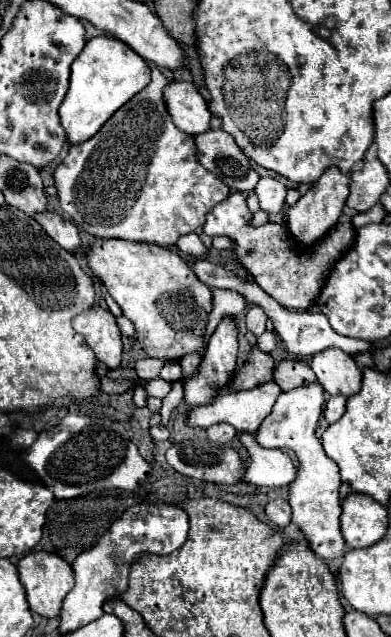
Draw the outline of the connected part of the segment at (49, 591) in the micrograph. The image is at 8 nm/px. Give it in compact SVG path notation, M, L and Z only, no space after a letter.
M36 550L36 552L30 552L30 554L22 556L20 562L16 564L16 568L18 568L20 582L26 590L26 600L30 604L30 608L34 612L38 612L40 616L56 618L60 614L62 600L74 588L74 570L72 570L72 566L66 560L62 560L60 556L52 554L52 552Z

